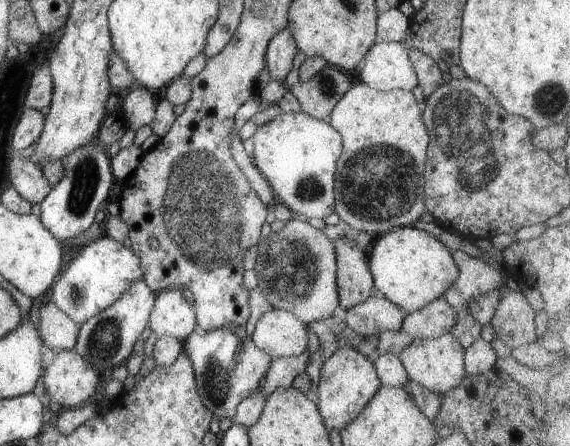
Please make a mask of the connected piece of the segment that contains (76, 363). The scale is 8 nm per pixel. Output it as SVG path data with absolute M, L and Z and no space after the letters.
M62 350L44 372L44 387L50 400L63 410L77 409L96 393L98 375L94 367L73 350Z

